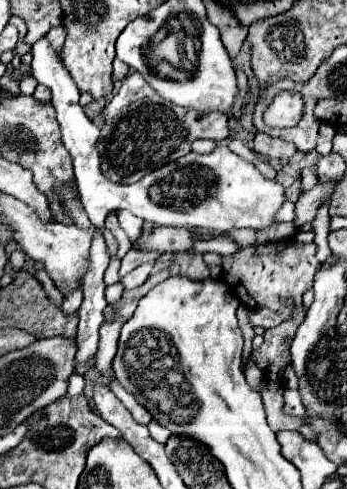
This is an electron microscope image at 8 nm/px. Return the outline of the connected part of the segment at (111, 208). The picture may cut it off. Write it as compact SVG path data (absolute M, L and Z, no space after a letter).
M40 38L38 42L32 44L32 56L34 56L32 76L40 84L44 84L44 86L48 86L52 90L52 104L56 108L58 124L60 124L60 130L62 130L62 142L64 142L66 150L72 154L72 160L74 160L74 178L76 178L78 194L80 194L82 206L88 212L88 218L92 220L94 226L102 226L108 212L116 212L120 208L128 208L132 214L140 216L142 220L152 222L154 226L176 226L176 228L190 228L190 230L206 228L208 234L222 234L222 232L234 230L234 228L264 230L264 228L270 228L272 224L276 224L276 212L282 208L284 200L286 200L284 186L278 184L276 180L270 180L264 174L260 174L260 170L252 162L248 162L248 160L236 156L234 152L230 152L226 144L220 144L212 154L206 154L206 156L190 152L184 158L178 158L176 162L170 162L170 164L146 174L144 178L140 178L134 184L122 186L122 184L110 182L100 170L100 154L96 150L100 130L86 118L82 106L78 104L80 92L78 92L76 84L72 82L72 76L68 74L64 64L60 62L56 50L52 48L52 44L46 38Z

